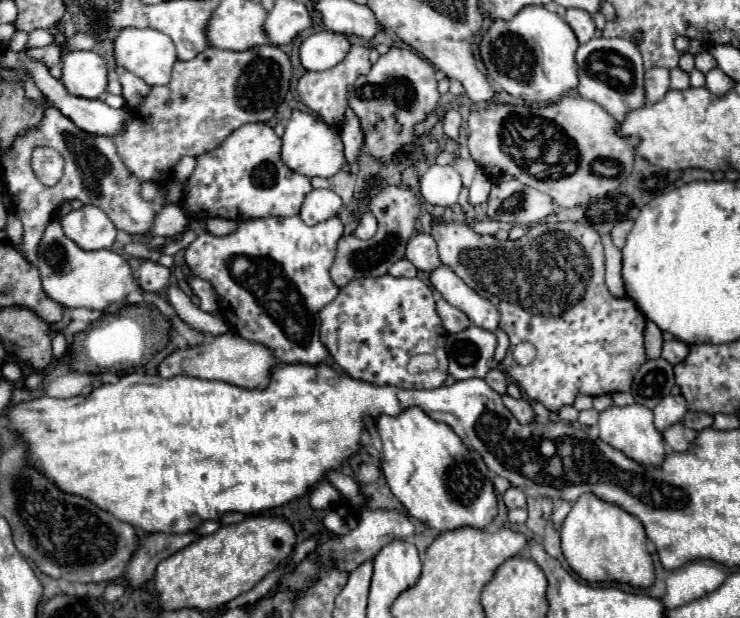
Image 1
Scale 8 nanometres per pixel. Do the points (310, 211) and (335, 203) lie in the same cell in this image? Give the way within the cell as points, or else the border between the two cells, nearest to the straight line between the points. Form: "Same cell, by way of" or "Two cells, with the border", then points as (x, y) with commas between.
Same cell, by way of (322, 209)

